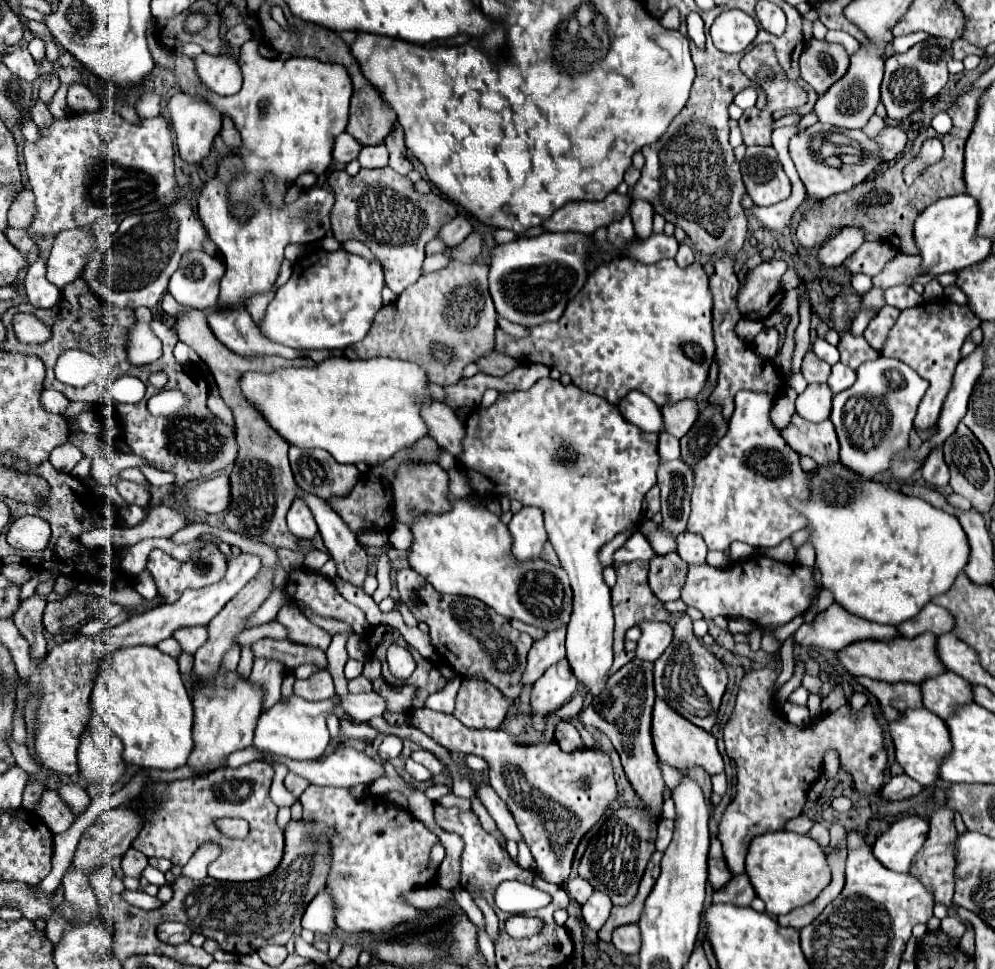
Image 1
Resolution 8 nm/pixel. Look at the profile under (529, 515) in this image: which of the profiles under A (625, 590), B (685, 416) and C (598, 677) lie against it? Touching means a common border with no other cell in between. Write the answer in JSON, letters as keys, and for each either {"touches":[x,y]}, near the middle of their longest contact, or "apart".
{"A":"apart","B":"apart","C":{"touches":[542,517]}}

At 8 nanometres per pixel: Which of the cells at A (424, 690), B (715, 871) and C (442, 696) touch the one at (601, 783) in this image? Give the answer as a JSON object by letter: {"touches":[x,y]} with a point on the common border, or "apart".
{"A":{"touches":[418,708]},"B":"apart","C":{"touches":[438,711]}}

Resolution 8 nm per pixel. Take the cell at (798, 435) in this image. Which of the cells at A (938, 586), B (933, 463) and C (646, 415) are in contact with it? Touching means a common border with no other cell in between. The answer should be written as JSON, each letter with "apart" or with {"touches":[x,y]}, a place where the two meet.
{"A":{"touches":[829,463]},"B":"apart","C":"apart"}

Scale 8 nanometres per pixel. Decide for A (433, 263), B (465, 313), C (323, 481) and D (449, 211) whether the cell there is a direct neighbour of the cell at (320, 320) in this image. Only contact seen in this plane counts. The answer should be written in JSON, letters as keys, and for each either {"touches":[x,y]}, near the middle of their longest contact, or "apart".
{"A":"apart","B":{"touches":[368,330]},"C":"apart","D":{"touches":[383,271]}}

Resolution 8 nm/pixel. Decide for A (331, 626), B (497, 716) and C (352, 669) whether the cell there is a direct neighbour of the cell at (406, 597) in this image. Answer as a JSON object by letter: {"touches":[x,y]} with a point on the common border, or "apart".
{"A":"apart","B":{"touches":[496,687]},"C":"apart"}

